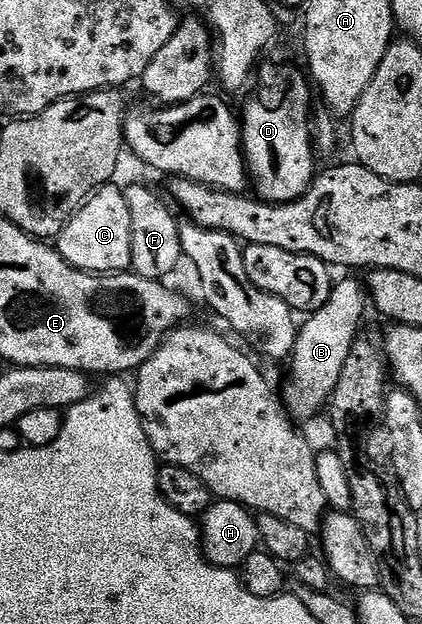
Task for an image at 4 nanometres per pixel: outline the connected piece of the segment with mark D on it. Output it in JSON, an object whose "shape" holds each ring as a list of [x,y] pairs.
{"shape":[[[262,64],[255,73],[255,85],[257,81],[257,90],[253,93],[253,98],[245,105],[245,118],[240,118],[239,124],[241,126],[241,147],[245,150],[245,163],[249,167],[249,176],[251,178],[252,188],[255,190],[256,196],[260,200],[268,201],[275,205],[285,205],[289,201],[297,201],[304,193],[307,192],[309,186],[313,184],[313,178],[318,172],[317,157],[313,154],[313,141],[315,145],[315,129],[309,126],[309,116],[313,113],[313,97],[315,101],[315,93],[311,88],[311,81],[304,72],[301,73],[293,65],[265,65]]]}

